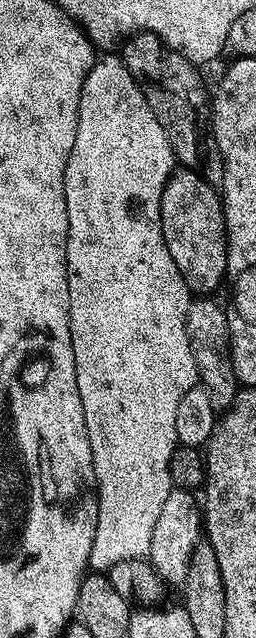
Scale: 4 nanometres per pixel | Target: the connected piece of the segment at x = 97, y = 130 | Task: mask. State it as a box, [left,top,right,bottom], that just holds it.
[65,54,198,558]

